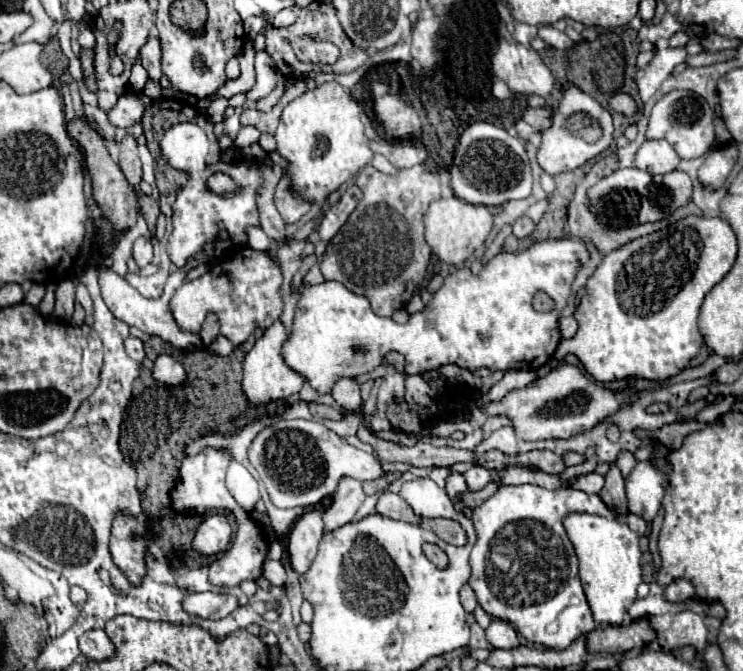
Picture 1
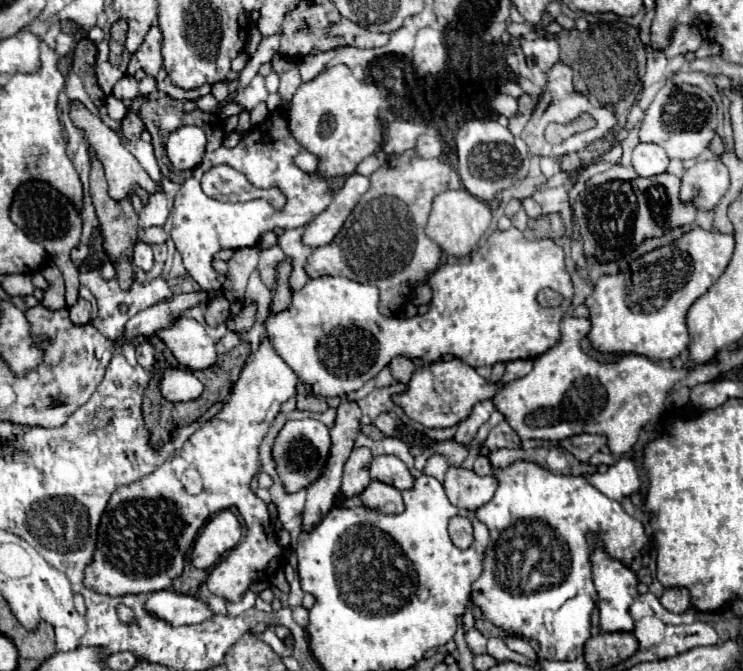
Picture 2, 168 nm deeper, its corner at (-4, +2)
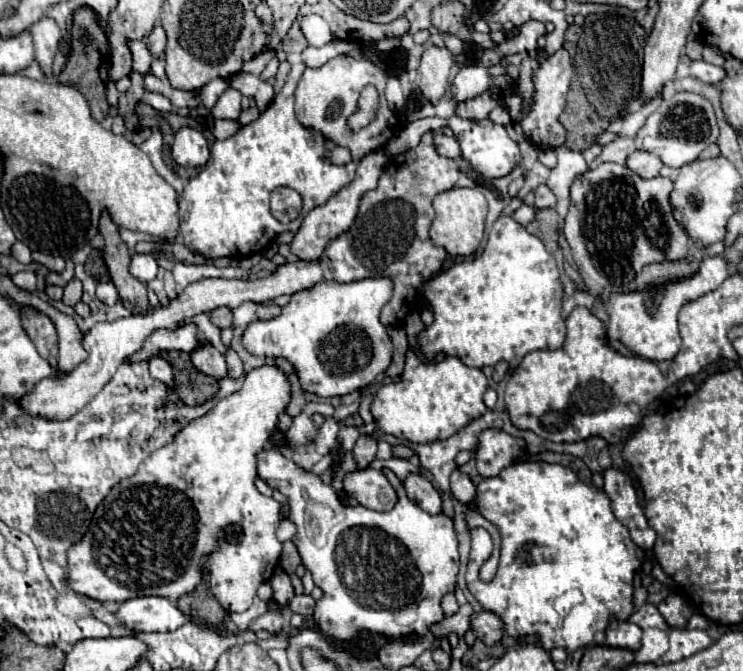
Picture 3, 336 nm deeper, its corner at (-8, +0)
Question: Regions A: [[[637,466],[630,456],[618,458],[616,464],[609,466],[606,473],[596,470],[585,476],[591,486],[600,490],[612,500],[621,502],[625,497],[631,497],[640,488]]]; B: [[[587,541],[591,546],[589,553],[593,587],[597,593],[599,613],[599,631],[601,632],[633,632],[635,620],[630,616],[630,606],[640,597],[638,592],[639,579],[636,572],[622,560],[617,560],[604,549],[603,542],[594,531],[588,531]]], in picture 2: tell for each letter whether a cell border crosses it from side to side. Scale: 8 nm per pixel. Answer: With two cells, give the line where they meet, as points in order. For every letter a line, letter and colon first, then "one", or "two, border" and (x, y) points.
A: one
B: one

